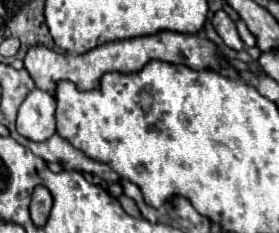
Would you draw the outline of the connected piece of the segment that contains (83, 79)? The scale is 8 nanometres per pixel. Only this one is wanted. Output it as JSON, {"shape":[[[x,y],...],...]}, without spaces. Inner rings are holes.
{"shape":[[[161,31],[155,35],[147,35],[147,37],[105,43],[85,55],[69,55],[69,53],[61,55],[47,47],[35,45],[35,47],[29,47],[29,51],[23,59],[23,65],[29,71],[31,79],[35,81],[37,89],[47,91],[49,95],[55,95],[59,81],[71,81],[77,85],[79,91],[91,91],[91,89],[99,89],[99,81],[105,73],[113,73],[113,71],[127,73],[127,75],[137,73],[151,59],[159,59],[159,61],[167,61],[167,63],[181,63],[181,65],[187,65],[197,71],[219,69],[219,65],[221,65],[221,57],[219,57],[215,43],[201,39],[197,35],[183,35],[183,33],[173,33],[173,31]]]}

